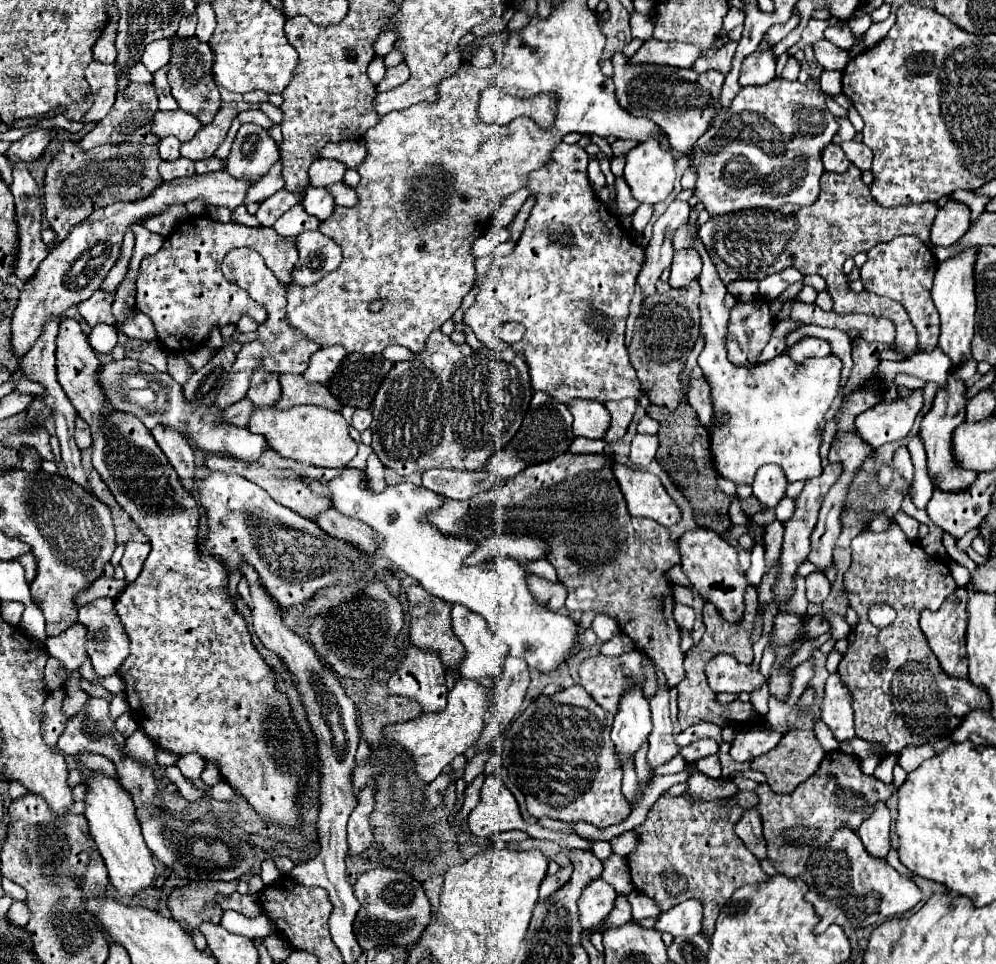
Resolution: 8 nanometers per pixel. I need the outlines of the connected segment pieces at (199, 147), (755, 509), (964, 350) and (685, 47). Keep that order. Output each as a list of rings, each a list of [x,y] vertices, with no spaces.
[[[225,103],[209,125],[203,125],[191,141],[181,145],[181,157],[187,157],[191,161],[203,161],[213,157],[219,145],[225,141],[231,121],[237,117],[237,113],[237,103]]]
[[[751,495],[749,499],[739,499],[739,503],[741,503],[741,507],[743,507],[743,513],[747,515],[747,517],[753,517],[755,513],[759,513],[759,511],[763,511],[763,505]]]
[[[971,246],[939,263],[935,281],[933,281],[933,303],[941,315],[941,335],[939,347],[955,367],[971,361],[971,341],[973,341],[973,327],[975,327],[975,281],[973,281],[973,265],[980,246]]]
[[[647,39],[641,49],[629,59],[631,65],[671,65],[671,67],[691,67],[695,59],[703,51],[695,45],[689,43],[679,43],[679,41],[657,41],[657,39]]]

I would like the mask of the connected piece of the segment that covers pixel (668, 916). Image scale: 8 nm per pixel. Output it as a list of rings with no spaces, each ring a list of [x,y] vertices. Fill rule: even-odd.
[[[689,899],[685,903],[679,903],[677,907],[665,911],[659,915],[659,921],[655,925],[661,933],[671,933],[673,937],[683,935],[697,935],[703,929],[703,903]]]

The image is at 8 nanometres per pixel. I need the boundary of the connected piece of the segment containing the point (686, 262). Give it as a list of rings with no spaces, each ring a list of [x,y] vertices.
[[[691,249],[687,253],[675,253],[669,277],[671,287],[687,287],[693,279],[699,277],[699,269],[701,269],[699,253],[691,253]]]

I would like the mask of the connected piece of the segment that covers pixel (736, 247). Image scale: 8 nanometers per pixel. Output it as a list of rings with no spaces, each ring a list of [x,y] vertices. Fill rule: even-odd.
[[[851,163],[847,173],[823,173],[819,197],[811,205],[783,205],[775,211],[759,207],[711,217],[705,225],[699,227],[699,237],[705,243],[705,249],[711,255],[725,285],[735,279],[761,281],[767,275],[783,271],[785,267],[795,267],[803,275],[817,273],[827,281],[835,313],[865,313],[893,321],[897,329],[893,343],[895,353],[909,359],[917,351],[917,333],[907,317],[907,311],[887,297],[853,293],[841,267],[849,257],[855,257],[861,251],[867,253],[877,243],[891,241],[899,235],[915,235],[929,243],[931,221],[935,219],[937,211],[937,203],[907,205],[895,211],[877,205],[869,195],[869,187],[861,181],[861,171]]]

